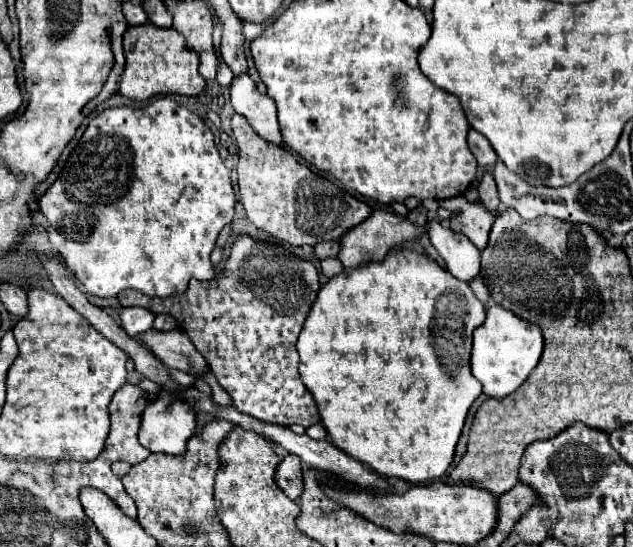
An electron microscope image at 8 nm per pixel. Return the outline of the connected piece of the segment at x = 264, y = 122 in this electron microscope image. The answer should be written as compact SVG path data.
M248 73L232 81L230 95L232 109L242 115L264 141L284 147L280 125L276 119L276 105L274 101L270 101L268 95L262 95L256 89L256 83L250 79Z

